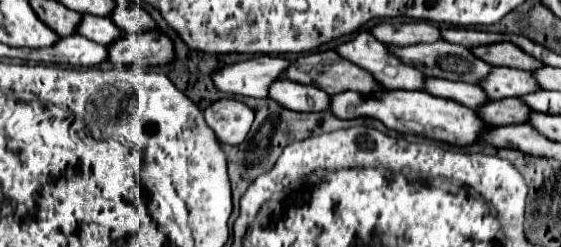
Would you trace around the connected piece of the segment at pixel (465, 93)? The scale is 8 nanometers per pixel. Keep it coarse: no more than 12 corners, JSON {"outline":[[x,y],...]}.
{"outline":[[426,79],[426,91],[478,109],[490,101],[478,85]]}

